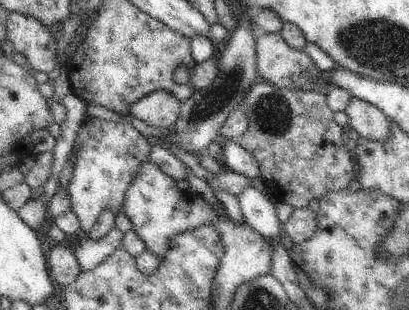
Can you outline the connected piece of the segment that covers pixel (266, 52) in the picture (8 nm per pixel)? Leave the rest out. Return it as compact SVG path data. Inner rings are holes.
M258 34L255 51L259 79L267 80L274 86L290 90L307 88L321 73L307 52L292 48L280 34Z

